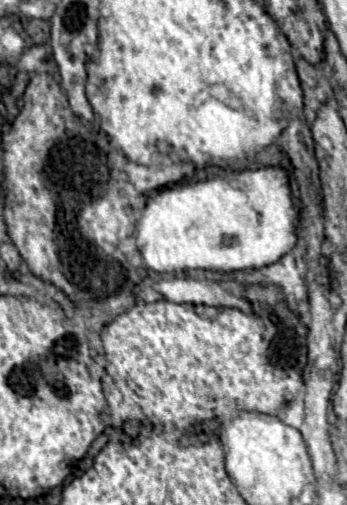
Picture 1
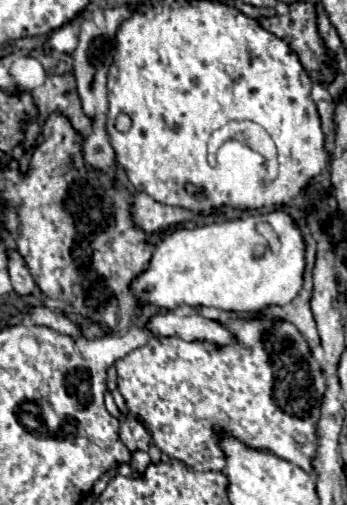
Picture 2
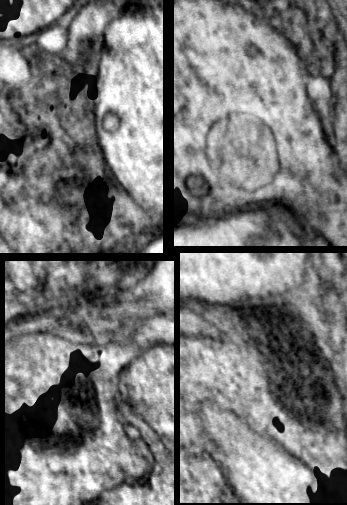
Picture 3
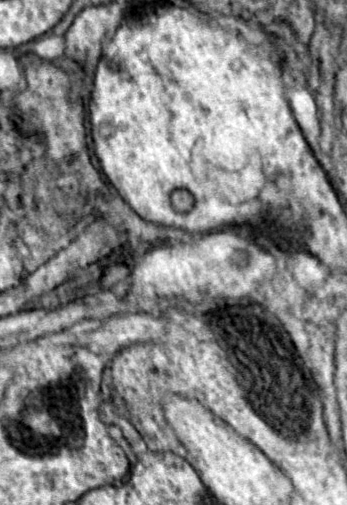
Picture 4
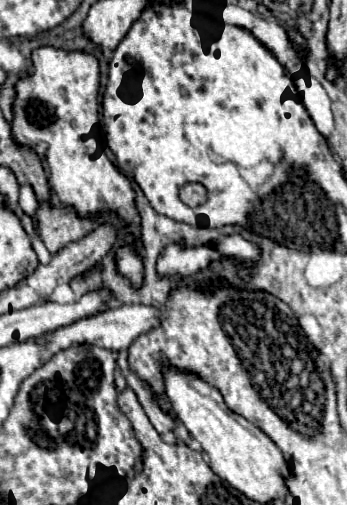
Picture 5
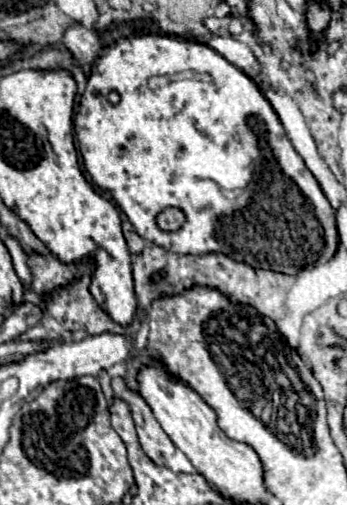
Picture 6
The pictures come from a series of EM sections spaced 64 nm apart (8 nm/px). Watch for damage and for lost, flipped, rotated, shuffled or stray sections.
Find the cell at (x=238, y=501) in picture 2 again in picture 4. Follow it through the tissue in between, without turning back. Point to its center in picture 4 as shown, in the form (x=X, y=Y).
(x=236, y=472)

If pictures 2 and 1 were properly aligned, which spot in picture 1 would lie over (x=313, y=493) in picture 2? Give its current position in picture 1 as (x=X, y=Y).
(x=306, y=451)

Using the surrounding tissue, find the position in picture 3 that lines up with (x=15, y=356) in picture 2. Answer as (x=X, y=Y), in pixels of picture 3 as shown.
(x=20, y=364)

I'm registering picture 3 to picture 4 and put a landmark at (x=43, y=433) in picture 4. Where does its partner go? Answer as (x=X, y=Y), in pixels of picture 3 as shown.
(x=61, y=433)

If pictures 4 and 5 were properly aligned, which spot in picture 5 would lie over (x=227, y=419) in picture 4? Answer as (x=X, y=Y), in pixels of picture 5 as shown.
(x=240, y=412)

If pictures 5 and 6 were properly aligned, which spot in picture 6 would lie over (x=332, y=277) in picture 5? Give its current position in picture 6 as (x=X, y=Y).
(x=318, y=293)

